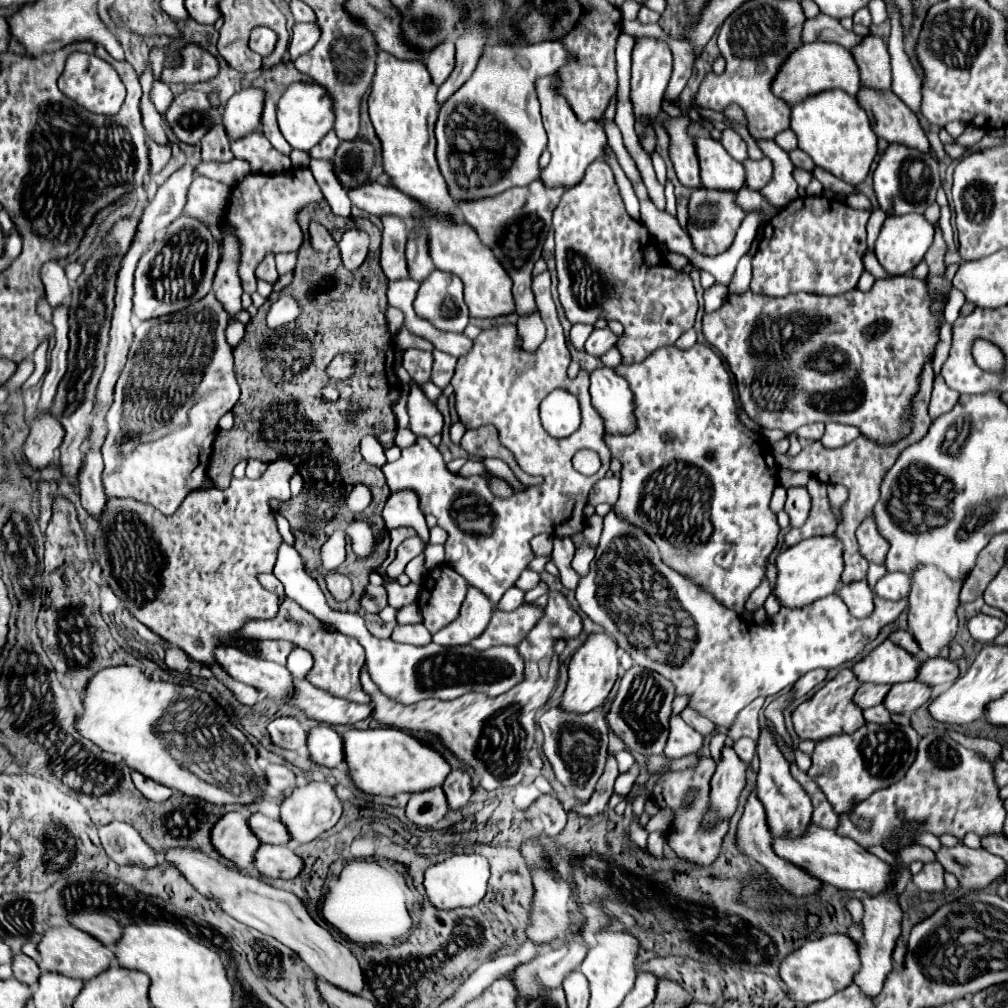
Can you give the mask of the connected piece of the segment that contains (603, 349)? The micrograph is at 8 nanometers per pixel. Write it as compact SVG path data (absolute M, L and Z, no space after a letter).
M604 328L604 330L594 330L590 334L590 338L586 340L586 352L588 354L594 354L594 356L602 356L606 354L610 348L614 348L618 342L618 336L610 330L610 328Z

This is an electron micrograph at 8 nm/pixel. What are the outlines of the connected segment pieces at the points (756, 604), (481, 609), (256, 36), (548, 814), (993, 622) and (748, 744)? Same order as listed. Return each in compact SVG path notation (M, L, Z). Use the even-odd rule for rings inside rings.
M764 578L764 580L760 582L760 586L750 594L750 598L748 598L748 602L746 602L746 610L748 610L748 612L756 612L758 608L764 606L764 602L766 602L766 598L768 598L770 594L772 594L770 582L768 582L768 578Z
M468 584L468 594L458 618L440 632L436 632L432 636L432 642L444 646L468 644L486 630L490 622L490 614L492 614L492 602L488 600L488 596Z
M256 26L250 34L250 48L254 52L258 52L260 56L268 56L272 54L274 46L276 46L276 32L272 32L270 28L266 26Z
M542 794L526 810L522 810L522 814L526 820L542 820L542 828L548 836L556 836L566 824L566 812L554 794Z
M982 612L968 620L968 630L970 630L972 638L978 642L984 642L984 644L992 642L1004 628L1006 628L1004 620L994 618L994 616L986 616Z
M738 738L738 740L734 742L734 750L736 750L736 754L738 754L744 762L750 762L750 760L754 758L754 754L756 754L756 742L750 740L750 738Z

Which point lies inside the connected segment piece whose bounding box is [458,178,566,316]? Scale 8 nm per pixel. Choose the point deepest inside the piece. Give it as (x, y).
(514, 224)

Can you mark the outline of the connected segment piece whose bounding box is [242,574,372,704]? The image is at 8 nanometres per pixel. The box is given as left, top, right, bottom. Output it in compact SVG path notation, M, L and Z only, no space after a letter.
M260 574L258 580L266 590L278 594L278 598L282 600L280 610L272 620L248 622L244 626L242 634L248 636L248 638L258 638L258 640L280 638L280 640L288 640L288 642L308 650L312 654L312 658L314 658L314 666L306 676L306 680L310 684L314 684L320 690L330 692L332 696L346 698L346 700L352 700L352 702L358 702L358 704L370 704L372 698L362 688L362 682L360 682L360 674L362 674L362 666L364 666L364 648L360 646L360 642L354 636L346 636L346 634L342 634L338 630L326 630L326 626L320 620L316 620L312 614L304 612L292 600L288 600L283 585L274 574Z

